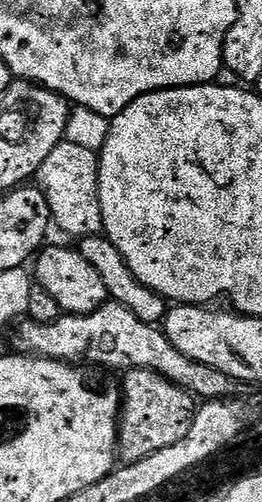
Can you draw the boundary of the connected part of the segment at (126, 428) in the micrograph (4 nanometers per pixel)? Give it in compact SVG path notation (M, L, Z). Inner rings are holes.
M148 368L127 369L123 376L121 415L117 425L117 455L123 463L140 461L186 438L198 407L191 393Z

